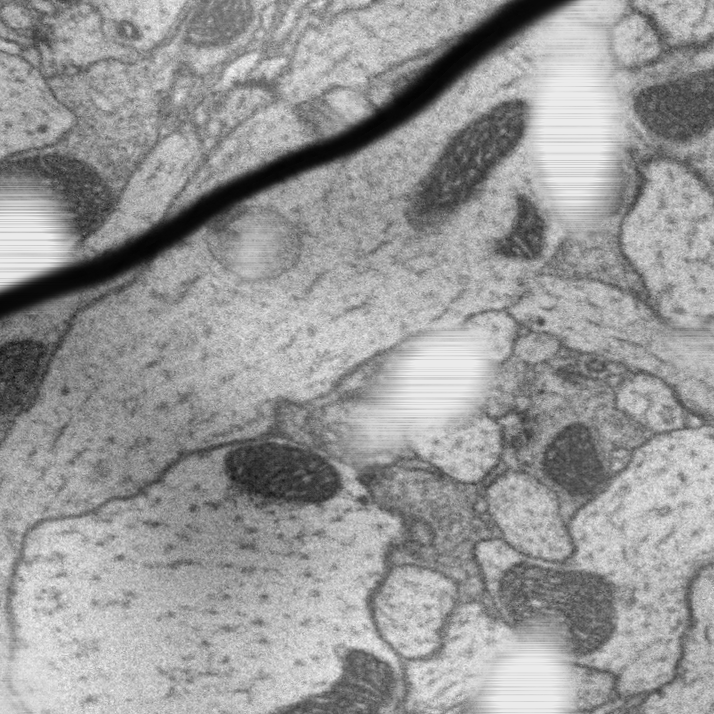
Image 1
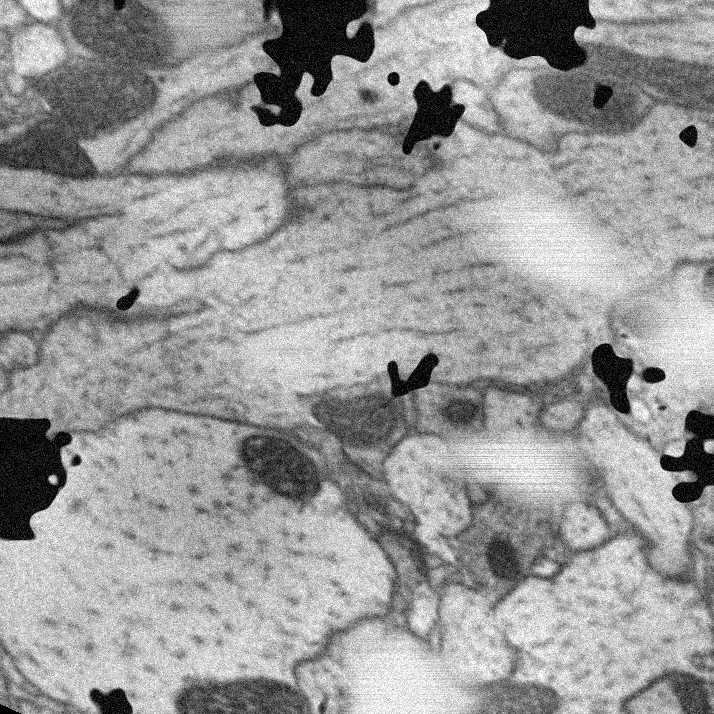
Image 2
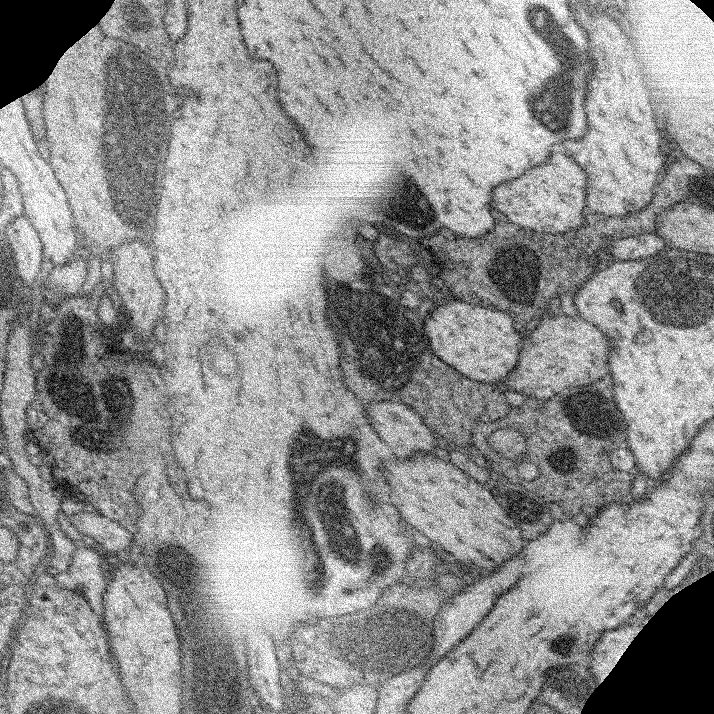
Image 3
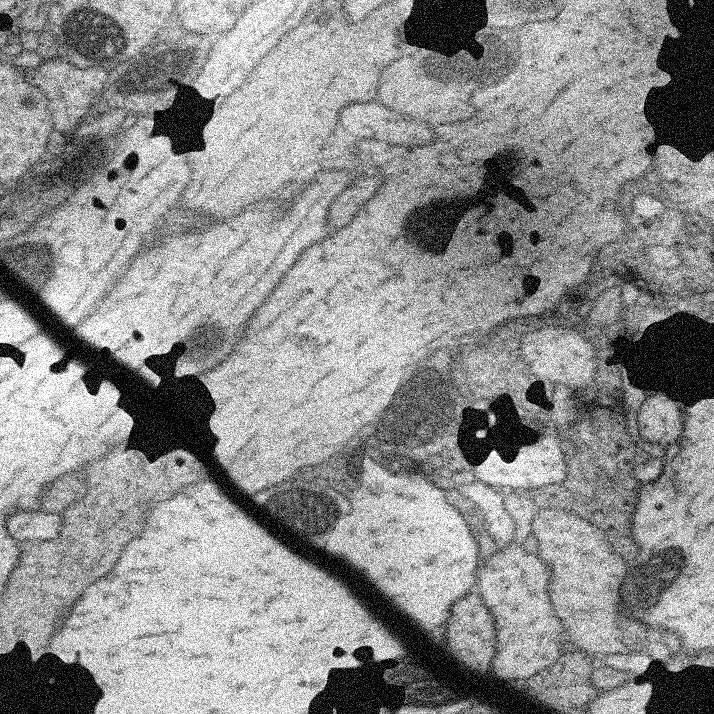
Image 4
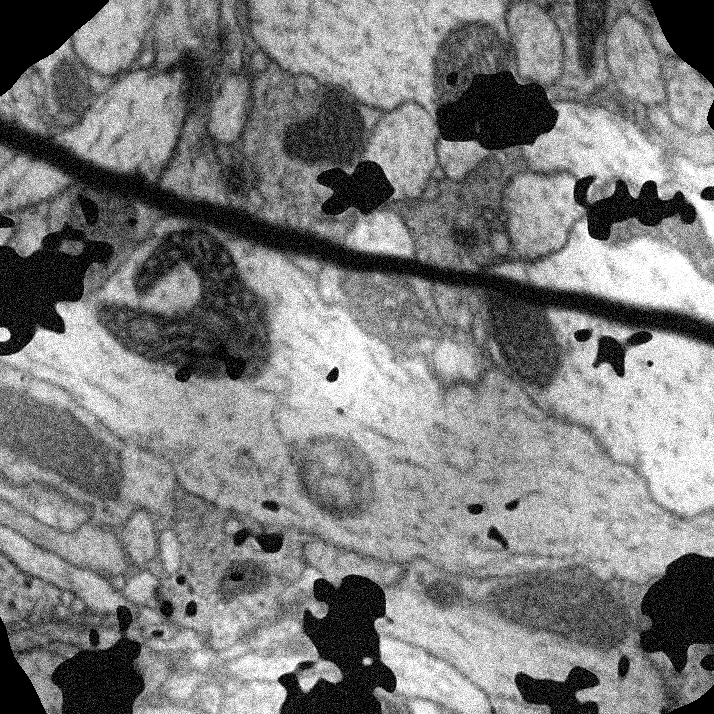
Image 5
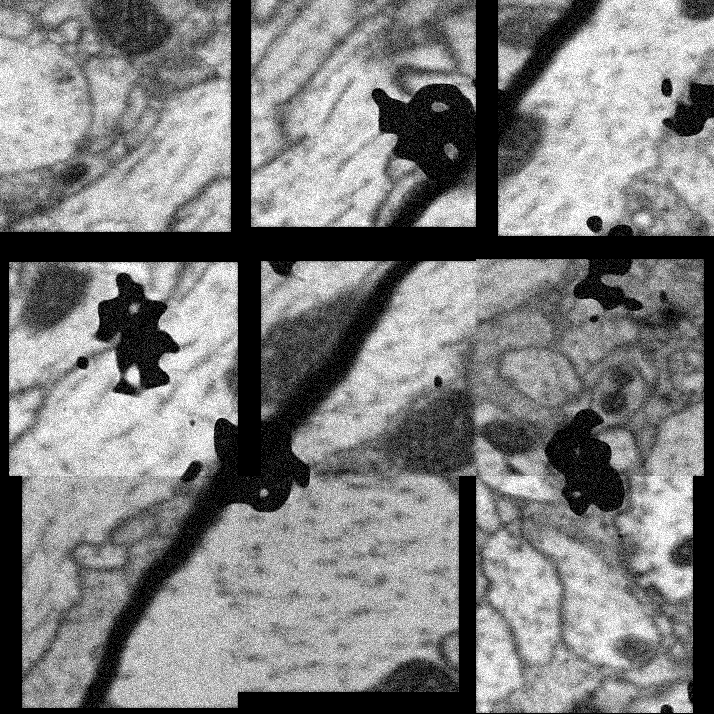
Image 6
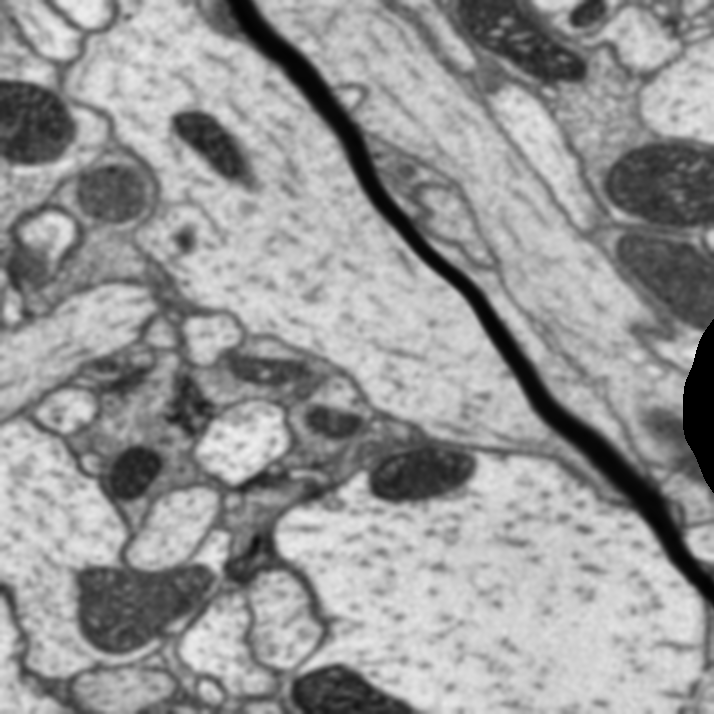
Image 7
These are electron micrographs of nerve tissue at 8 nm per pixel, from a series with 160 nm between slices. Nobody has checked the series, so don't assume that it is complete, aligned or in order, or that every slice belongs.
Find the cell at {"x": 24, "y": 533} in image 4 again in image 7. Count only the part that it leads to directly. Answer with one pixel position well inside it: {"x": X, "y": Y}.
{"x": 701, "y": 544}

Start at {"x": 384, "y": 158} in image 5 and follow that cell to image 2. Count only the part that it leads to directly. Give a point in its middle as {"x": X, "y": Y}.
{"x": 475, "y": 648}

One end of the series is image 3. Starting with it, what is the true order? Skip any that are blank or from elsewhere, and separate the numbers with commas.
3, 5, 1, 7, 2, 4, 6

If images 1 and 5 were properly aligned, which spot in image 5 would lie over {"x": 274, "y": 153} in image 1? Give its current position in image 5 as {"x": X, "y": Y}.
{"x": 217, "y": 556}

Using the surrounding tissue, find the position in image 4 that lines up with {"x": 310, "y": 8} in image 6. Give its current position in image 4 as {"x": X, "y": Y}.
{"x": 278, "y": 53}

